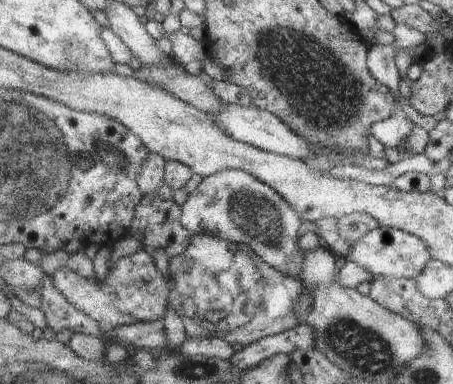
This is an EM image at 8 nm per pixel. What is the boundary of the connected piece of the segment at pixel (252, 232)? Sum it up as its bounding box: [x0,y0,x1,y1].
[180,169,305,277]

